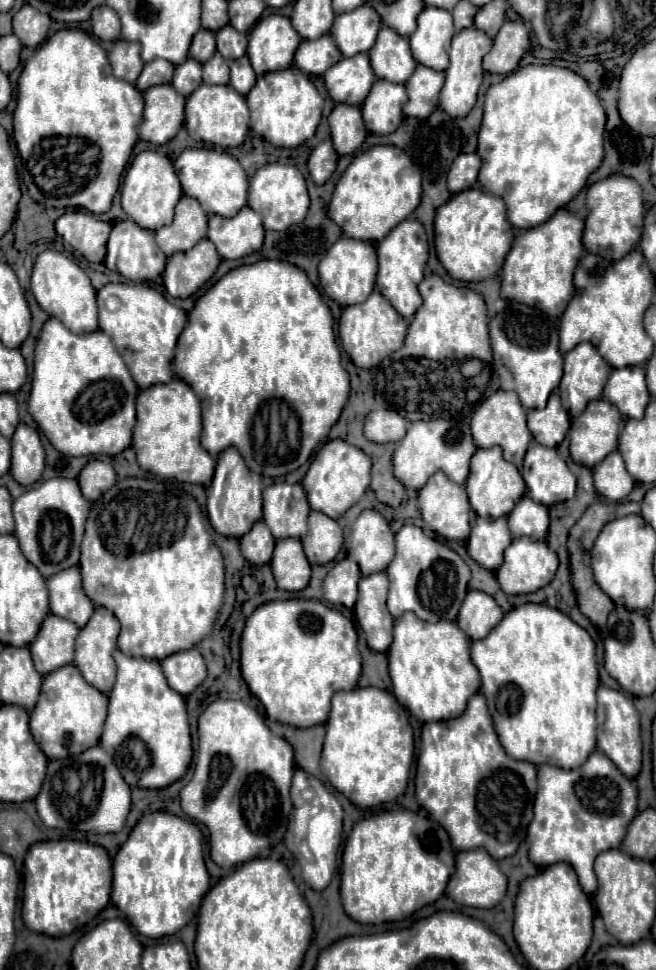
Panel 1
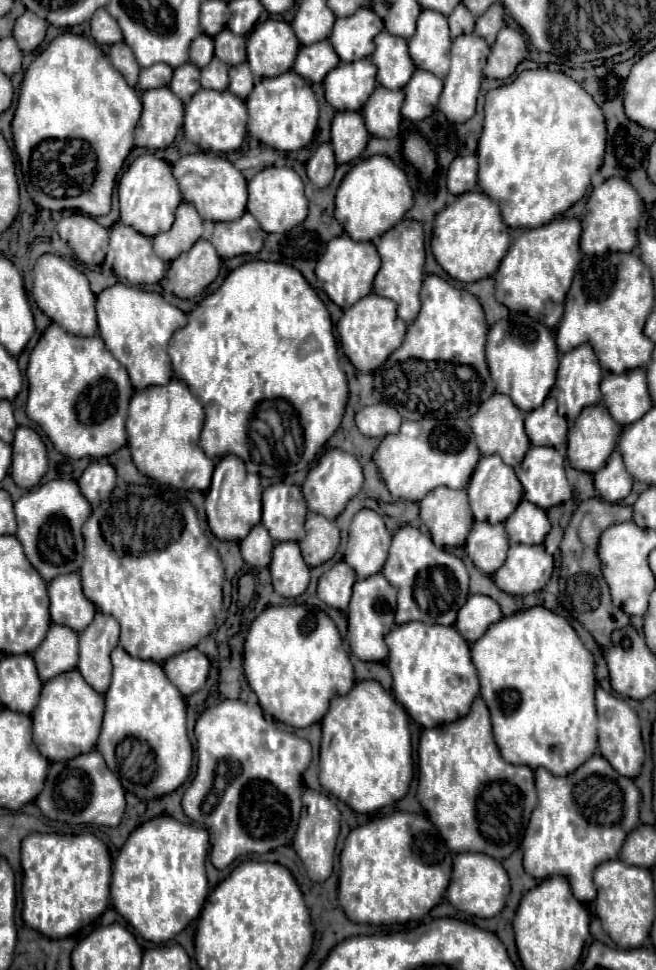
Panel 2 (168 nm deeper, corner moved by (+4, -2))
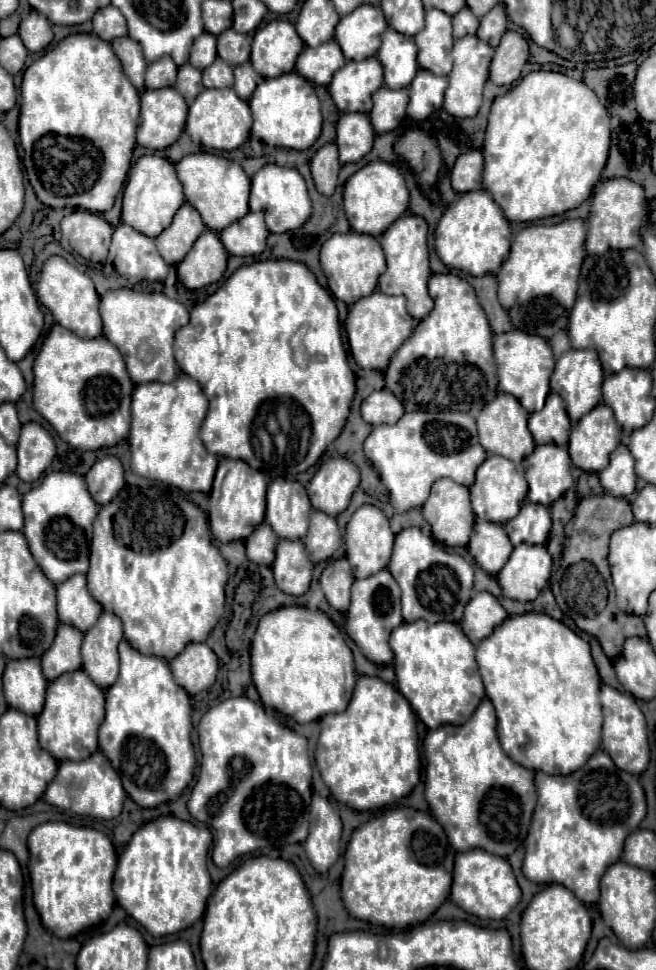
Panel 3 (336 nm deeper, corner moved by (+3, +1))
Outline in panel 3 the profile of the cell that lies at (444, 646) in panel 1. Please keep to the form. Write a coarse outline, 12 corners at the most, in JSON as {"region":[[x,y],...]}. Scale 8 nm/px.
{"region":[[454,622],[390,636],[398,690],[428,728],[464,724],[484,698]]}

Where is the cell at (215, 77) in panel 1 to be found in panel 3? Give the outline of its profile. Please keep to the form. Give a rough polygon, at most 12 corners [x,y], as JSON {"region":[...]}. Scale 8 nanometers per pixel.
{"region":[[222,58],[204,68],[206,88],[230,88],[232,66]]}

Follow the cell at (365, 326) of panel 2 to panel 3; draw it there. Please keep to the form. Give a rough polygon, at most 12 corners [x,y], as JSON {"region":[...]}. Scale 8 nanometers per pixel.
{"region":[[404,296],[358,300],[344,322],[364,370],[384,370],[414,328]]}

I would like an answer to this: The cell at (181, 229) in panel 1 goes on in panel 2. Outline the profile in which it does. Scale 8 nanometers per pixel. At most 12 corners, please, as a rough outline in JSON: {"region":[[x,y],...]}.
{"region":[[191,203],[175,211],[173,227],[153,237],[165,263],[201,239],[203,219]]}

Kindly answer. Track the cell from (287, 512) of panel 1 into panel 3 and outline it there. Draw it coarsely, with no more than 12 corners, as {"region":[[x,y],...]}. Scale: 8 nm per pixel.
{"region":[[278,478],[266,492],[266,524],[278,538],[306,536],[306,488]]}

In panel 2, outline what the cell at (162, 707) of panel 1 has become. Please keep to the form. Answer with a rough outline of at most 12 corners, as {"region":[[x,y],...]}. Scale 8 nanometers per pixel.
{"region":[[113,649],[97,751],[139,799],[173,793],[193,747],[185,697]]}

